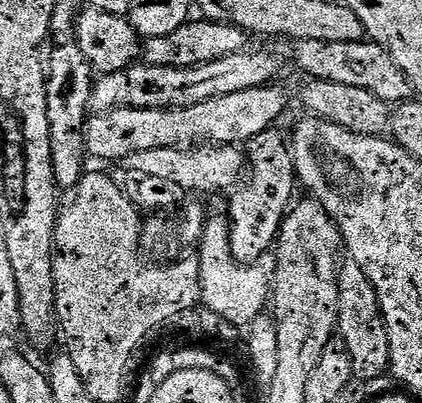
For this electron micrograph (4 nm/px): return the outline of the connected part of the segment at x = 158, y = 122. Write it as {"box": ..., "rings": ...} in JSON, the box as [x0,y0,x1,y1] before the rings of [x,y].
{"box":[87,83,287,163],"rings":[[[279,83],[253,87],[249,91],[233,91],[233,95],[221,95],[205,103],[197,103],[188,109],[114,109],[95,113],[87,118],[87,151],[99,161],[121,163],[137,151],[153,151],[153,147],[187,147],[192,143],[214,143],[217,145],[242,146],[252,141],[261,131],[272,128],[275,121],[287,109],[287,93]]]}

